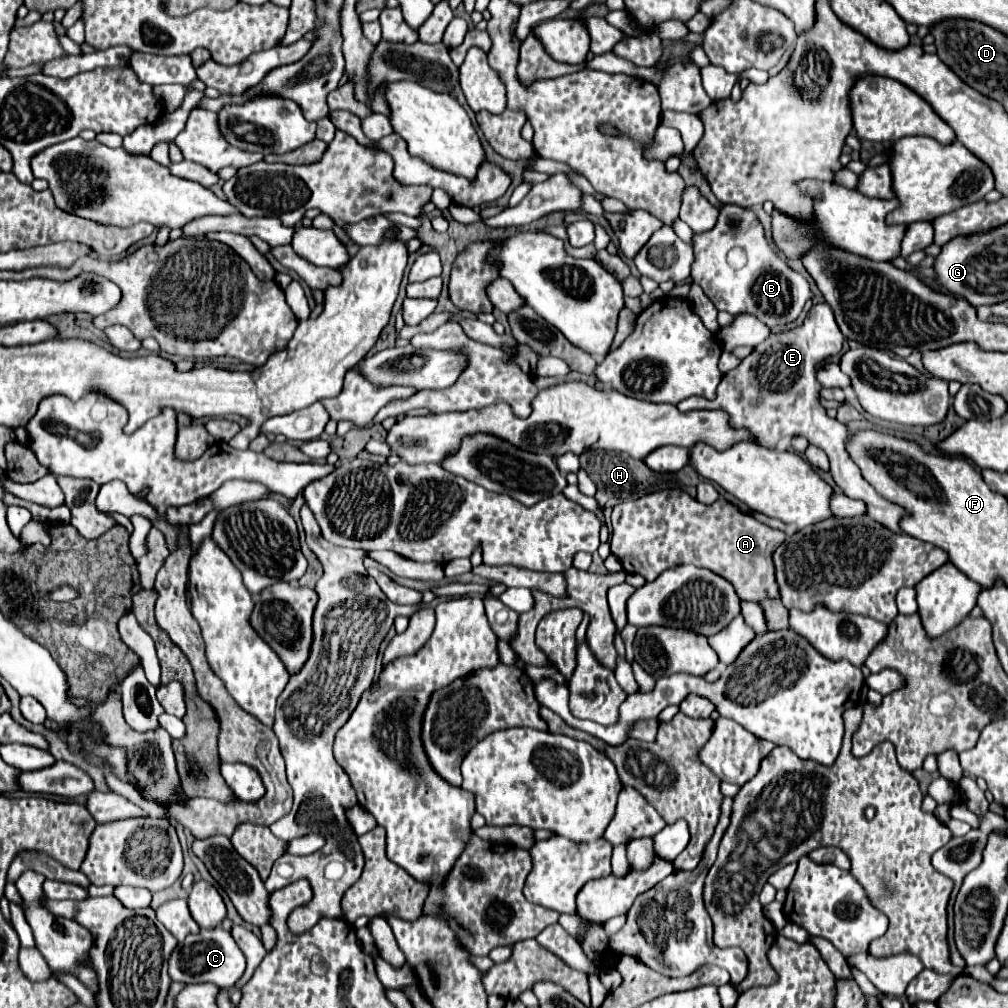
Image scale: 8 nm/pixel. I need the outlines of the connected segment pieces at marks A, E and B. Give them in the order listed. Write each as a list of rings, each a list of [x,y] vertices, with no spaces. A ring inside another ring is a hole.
[[[661,489],[635,501],[619,503],[611,515],[611,527],[611,553],[619,557],[627,573],[641,573],[647,581],[653,581],[673,565],[693,563],[725,577],[743,601],[761,603],[763,599],[781,597],[775,581],[773,551],[785,541],[785,533],[741,513],[725,499],[703,505],[681,489]]]
[[[827,303],[813,305],[805,321],[799,327],[773,331],[763,343],[753,347],[753,353],[741,359],[741,363],[723,375],[717,397],[713,401],[701,397],[689,397],[677,405],[679,411],[693,409],[723,409],[731,417],[733,427],[747,427],[761,445],[773,447],[781,437],[803,435],[809,443],[823,449],[831,461],[831,473],[835,483],[851,499],[861,499],[867,505],[867,515],[887,527],[893,533],[901,533],[901,519],[905,509],[883,499],[861,475],[859,467],[849,459],[845,443],[849,441],[847,427],[837,419],[829,419],[825,407],[819,403],[821,383],[817,383],[817,367],[839,353],[843,347],[843,333],[839,331],[833,311]]]
[[[725,205],[719,213],[719,221],[711,231],[693,237],[695,261],[691,267],[693,283],[699,283],[705,295],[713,301],[719,311],[741,313],[749,311],[759,321],[767,323],[769,329],[791,323],[799,317],[803,305],[811,297],[809,283],[801,273],[787,267],[785,259],[771,247],[763,235],[763,227],[753,211]],[[741,247],[745,251],[745,267],[731,267],[727,255],[731,249]],[[739,303],[739,305],[737,305]]]

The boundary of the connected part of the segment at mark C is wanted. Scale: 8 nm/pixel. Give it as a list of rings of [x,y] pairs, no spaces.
[[[215,927],[215,929],[201,929],[199,935],[191,935],[193,941],[189,947],[175,947],[171,959],[169,959],[169,975],[173,981],[181,981],[181,983],[203,983],[209,981],[221,989],[225,987],[233,987],[241,975],[245,973],[245,955],[241,953],[241,949],[237,947],[237,943],[233,941],[231,933]]]

